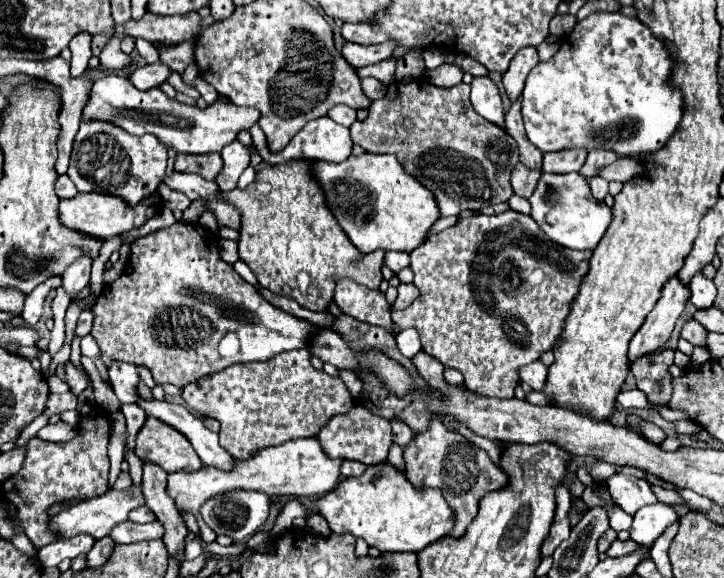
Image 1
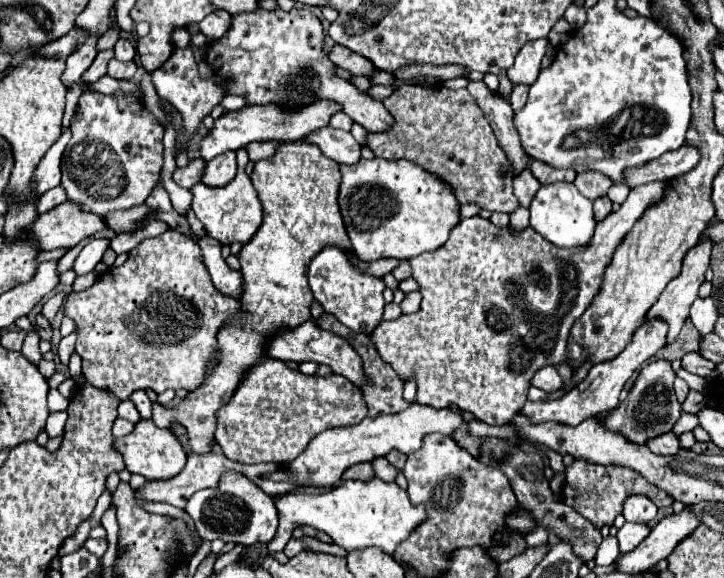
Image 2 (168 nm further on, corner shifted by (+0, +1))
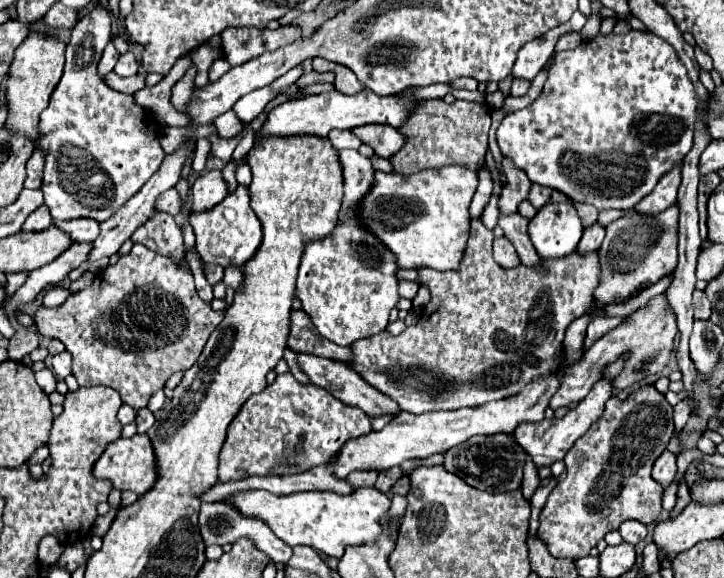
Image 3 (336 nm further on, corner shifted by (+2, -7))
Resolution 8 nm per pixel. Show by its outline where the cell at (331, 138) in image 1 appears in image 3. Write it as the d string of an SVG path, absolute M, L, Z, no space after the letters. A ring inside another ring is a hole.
M339 151L345 177L345 197L335 231L325 239L309 241L303 249L299 263L295 297L301 301L301 309L309 315L317 331L337 343L351 345L359 339L385 331L391 309L399 303L397 293L397 257L359 221L359 203L371 191L375 181L375 169L371 159L359 151Z

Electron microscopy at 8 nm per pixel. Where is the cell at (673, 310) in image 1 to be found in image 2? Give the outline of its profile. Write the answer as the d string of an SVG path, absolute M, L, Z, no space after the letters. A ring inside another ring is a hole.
M649 319L645 325L639 327L639 331L635 331L635 337L631 339L631 343L619 353L619 357L607 361L607 363L599 363L595 367L589 369L587 377L573 387L569 393L565 393L561 399L557 401L529 401L523 405L523 413L533 419L533 421L559 421L559 423L567 423L567 425L579 425L583 419L595 417L603 411L611 411L619 405L619 393L625 385L625 381L647 361L651 359L659 349L665 347L667 343L667 331L669 325L663 323L661 319Z

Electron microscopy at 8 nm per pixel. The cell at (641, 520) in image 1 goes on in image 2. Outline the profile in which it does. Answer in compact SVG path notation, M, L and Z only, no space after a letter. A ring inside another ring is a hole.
M625 523L617 533L621 553L627 553L633 547L637 547L649 535L649 531L651 531L649 523Z

